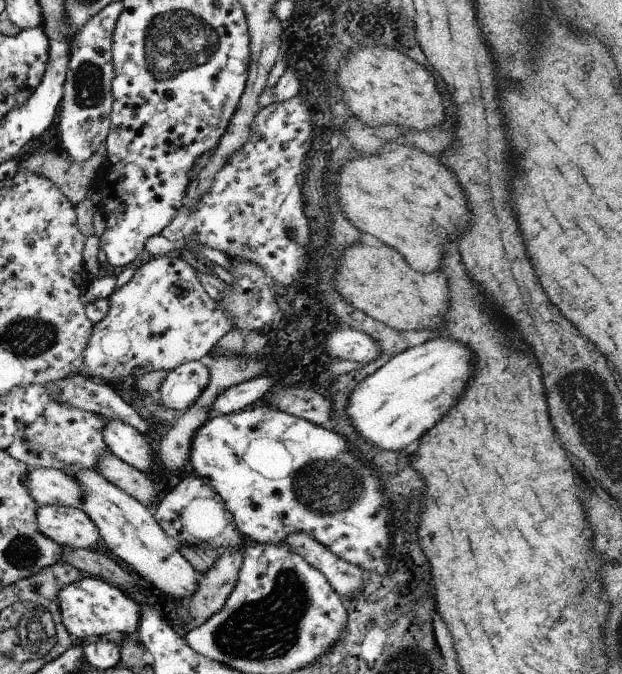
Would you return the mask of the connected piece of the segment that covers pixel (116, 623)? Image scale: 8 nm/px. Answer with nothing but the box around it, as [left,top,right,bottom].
[59,576,141,639]

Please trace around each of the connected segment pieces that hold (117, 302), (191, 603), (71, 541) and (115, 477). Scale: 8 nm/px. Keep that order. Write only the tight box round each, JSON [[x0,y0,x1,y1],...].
[[78,255,233,382],[185,550,242,625],[37,506,102,549],[97,450,156,509]]

